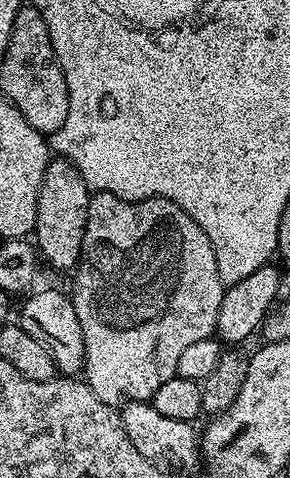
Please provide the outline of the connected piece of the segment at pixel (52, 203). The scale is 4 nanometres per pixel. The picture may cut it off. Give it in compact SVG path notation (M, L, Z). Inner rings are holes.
M60 157L50 158L43 185L39 189L35 246L40 258L44 262L46 259L57 271L72 272L81 261L90 194L89 186L83 181L79 169L75 169L73 163Z

